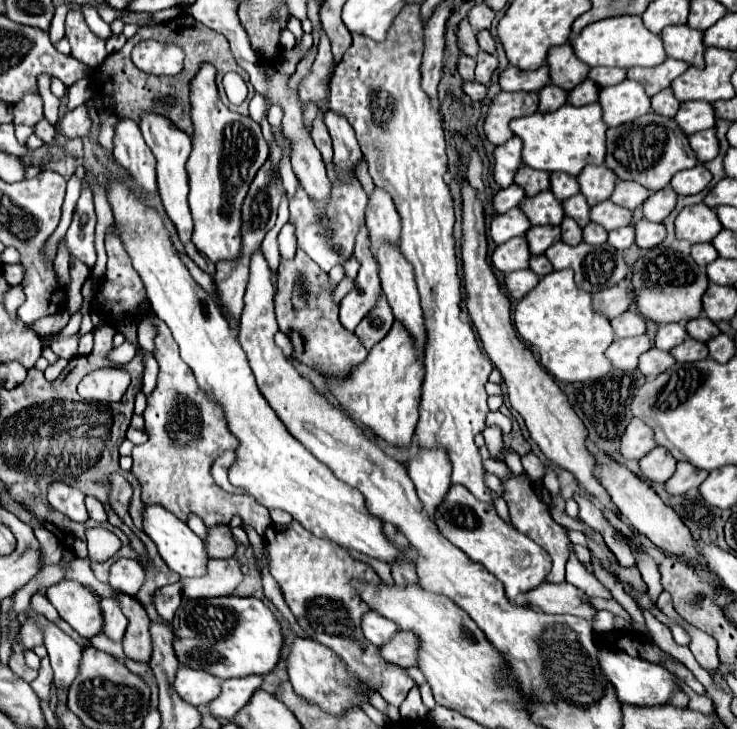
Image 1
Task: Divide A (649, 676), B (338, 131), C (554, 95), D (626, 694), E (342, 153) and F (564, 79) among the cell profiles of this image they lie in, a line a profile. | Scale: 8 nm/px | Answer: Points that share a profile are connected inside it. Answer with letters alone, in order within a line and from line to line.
A D
B E
C
F

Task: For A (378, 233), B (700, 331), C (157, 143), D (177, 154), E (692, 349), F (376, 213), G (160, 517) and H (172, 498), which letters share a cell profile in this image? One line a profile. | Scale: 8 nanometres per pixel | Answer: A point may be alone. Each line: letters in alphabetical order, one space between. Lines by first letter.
A F
B
C D
E
G
H

